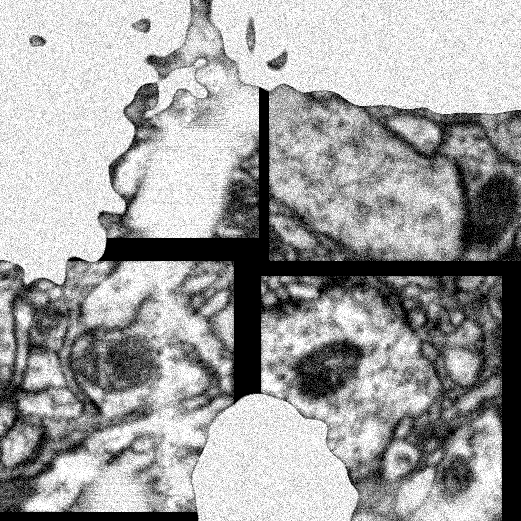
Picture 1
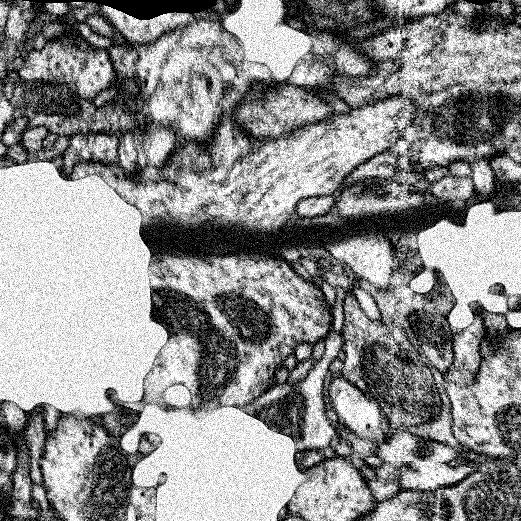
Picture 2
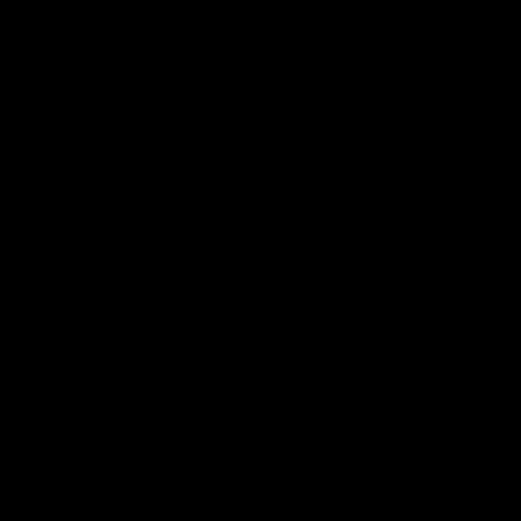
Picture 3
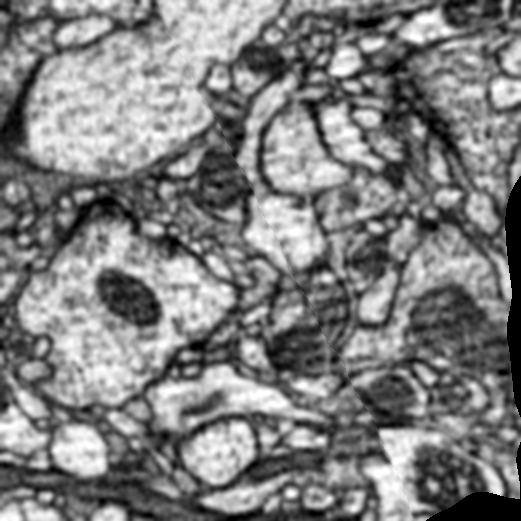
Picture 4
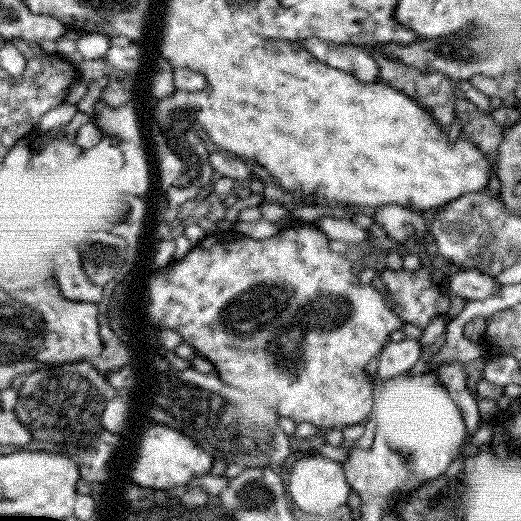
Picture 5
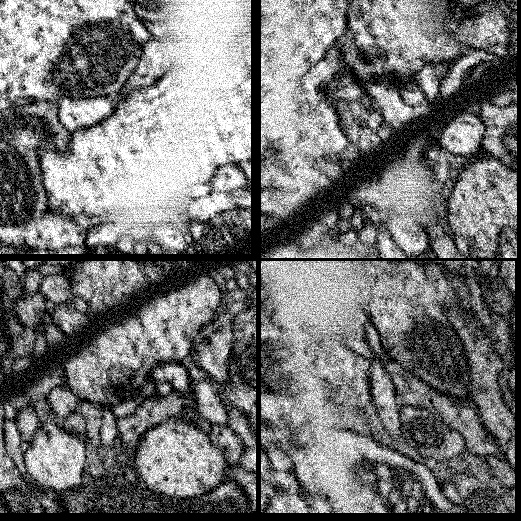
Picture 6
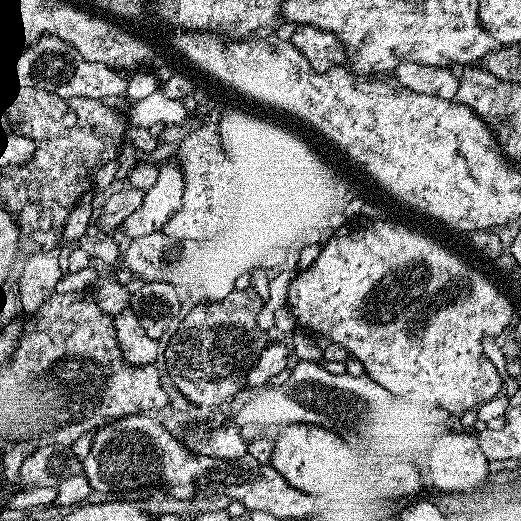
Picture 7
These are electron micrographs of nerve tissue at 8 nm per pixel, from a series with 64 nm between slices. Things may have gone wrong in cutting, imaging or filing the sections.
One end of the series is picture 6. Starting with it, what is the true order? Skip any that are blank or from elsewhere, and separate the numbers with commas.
6, 1, 4, 7, 5, 2

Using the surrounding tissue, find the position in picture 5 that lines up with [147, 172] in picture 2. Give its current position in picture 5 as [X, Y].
[339, 73]

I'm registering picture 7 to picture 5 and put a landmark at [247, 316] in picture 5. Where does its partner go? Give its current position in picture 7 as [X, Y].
[382, 310]

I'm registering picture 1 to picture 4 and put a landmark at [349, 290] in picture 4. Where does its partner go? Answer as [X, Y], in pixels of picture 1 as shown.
[63, 344]

